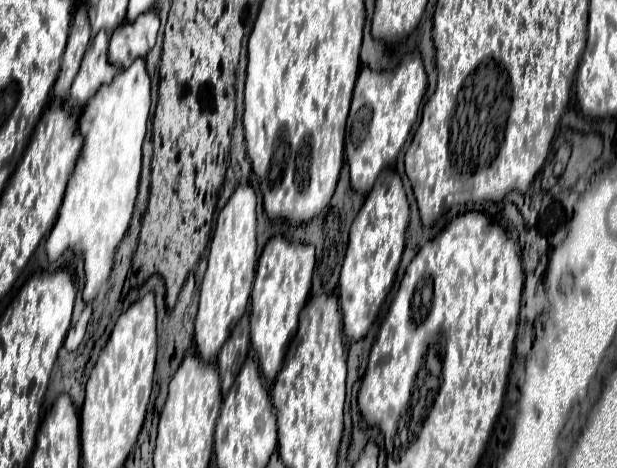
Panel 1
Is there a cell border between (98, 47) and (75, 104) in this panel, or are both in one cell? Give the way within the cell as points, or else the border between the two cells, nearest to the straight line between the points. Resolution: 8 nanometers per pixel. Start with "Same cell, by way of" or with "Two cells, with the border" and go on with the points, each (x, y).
Same cell, by way of (91, 68), (91, 87)

